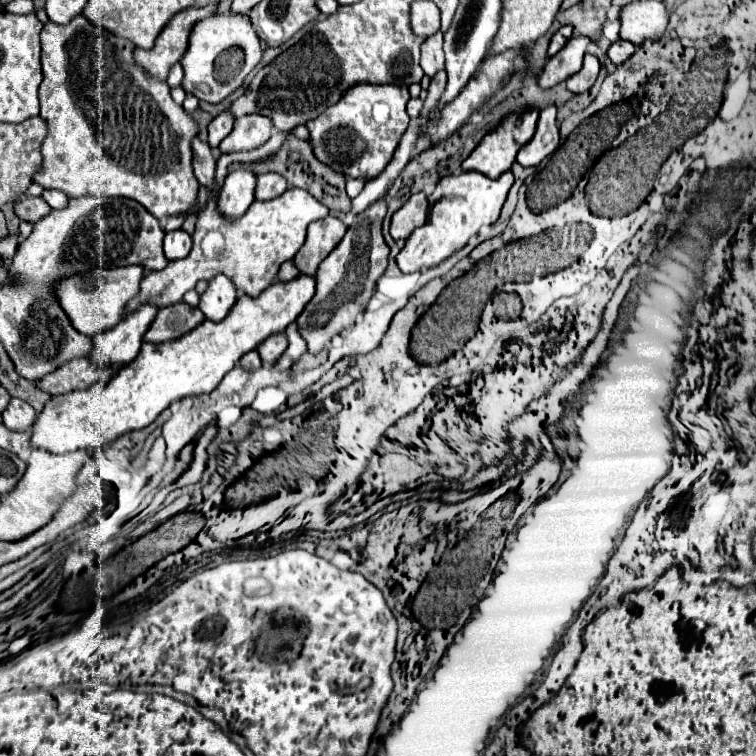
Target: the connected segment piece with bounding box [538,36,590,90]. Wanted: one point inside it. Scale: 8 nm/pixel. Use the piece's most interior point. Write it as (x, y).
(569, 60)

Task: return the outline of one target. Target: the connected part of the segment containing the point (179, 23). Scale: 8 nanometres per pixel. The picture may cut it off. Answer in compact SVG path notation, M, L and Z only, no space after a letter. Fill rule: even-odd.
M212 6L206 8L188 8L178 12L160 32L152 50L134 48L134 58L140 68L144 68L152 78L164 82L168 70L184 56L188 48L188 34L198 20L212 16Z

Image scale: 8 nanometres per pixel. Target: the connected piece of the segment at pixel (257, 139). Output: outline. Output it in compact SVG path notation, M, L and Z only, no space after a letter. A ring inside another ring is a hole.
M248 114L236 118L232 132L220 142L218 148L224 154L256 150L262 144L266 144L270 136L272 136L272 120L268 120L268 116Z

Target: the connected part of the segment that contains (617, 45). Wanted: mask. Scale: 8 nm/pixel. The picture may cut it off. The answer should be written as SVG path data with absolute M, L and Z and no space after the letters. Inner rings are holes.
M618 40L618 42L614 42L614 44L608 48L606 58L608 58L612 64L618 66L618 64L622 64L628 56L632 56L634 50L636 50L634 44L630 44L630 42L626 42L626 40Z

